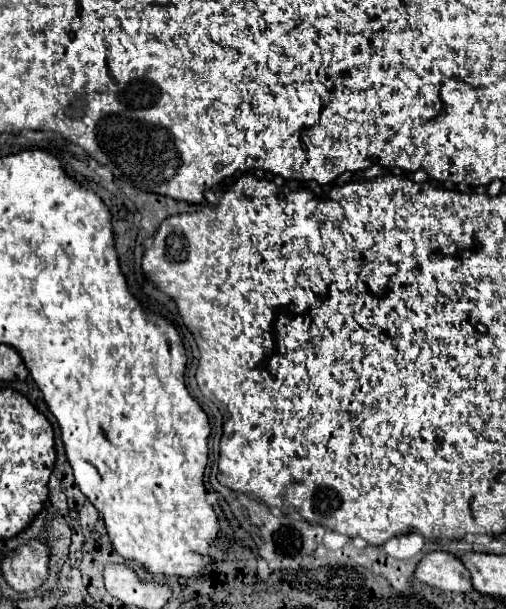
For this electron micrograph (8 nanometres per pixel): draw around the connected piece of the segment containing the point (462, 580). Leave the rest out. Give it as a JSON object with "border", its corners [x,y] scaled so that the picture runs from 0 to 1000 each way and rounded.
{"border":[[[874,903],[846,906],[826,923],[826,929],[818,936],[818,949],[846,959],[846,962],[881,969],[881,972],[933,969],[925,936],[913,929],[913,923],[901,913],[874,906]]]}

